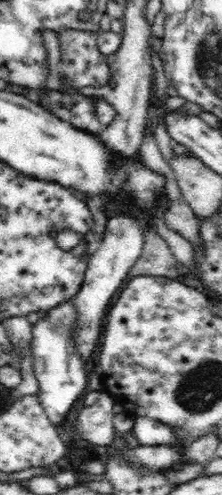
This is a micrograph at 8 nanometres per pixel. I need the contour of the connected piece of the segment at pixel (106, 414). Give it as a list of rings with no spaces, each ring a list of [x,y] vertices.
[[[102,389],[99,399],[93,405],[76,414],[77,421],[71,430],[73,435],[94,445],[111,447],[119,436],[112,423],[115,415],[112,406],[115,402],[114,397]]]

